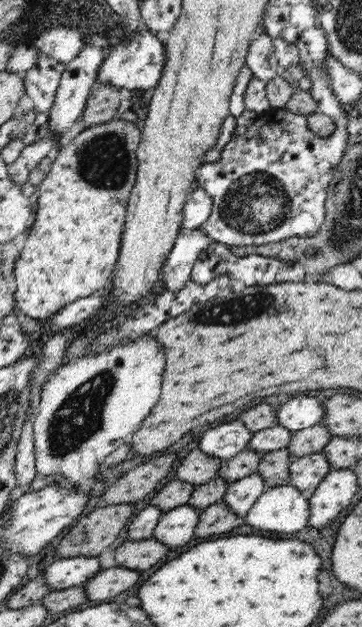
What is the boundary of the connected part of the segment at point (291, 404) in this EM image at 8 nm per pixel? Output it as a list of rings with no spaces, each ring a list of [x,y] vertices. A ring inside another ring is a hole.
[[[294,397],[277,409],[276,423],[295,432],[318,424],[322,420],[322,415],[324,408],[318,398]]]

